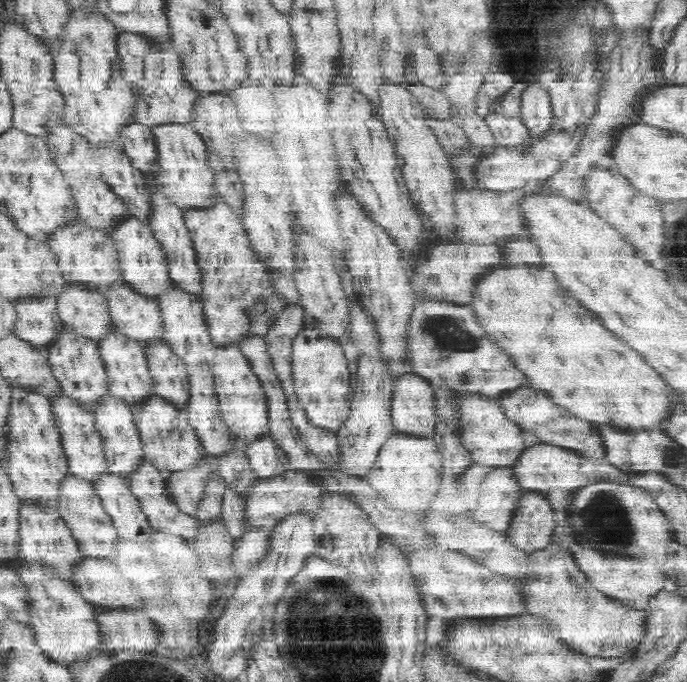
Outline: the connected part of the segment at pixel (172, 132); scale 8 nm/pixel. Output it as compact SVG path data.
M186 120L164 122L153 127L158 147L157 164L152 172L160 194L181 210L211 207L218 197L214 169L210 166L209 155L200 133Z

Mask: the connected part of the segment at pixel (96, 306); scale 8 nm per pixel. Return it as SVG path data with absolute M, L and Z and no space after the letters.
M68 284L57 298L57 312L66 328L100 342L113 332L105 294L87 286Z

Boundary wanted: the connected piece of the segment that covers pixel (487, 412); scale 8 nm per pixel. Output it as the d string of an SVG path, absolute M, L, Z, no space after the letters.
M469 392L460 400L460 422L463 429L462 441L464 447L471 456L473 462L483 465L515 465L525 449L528 447L530 438L523 431L518 421L514 421L504 405L500 403L500 397L489 397L480 393Z

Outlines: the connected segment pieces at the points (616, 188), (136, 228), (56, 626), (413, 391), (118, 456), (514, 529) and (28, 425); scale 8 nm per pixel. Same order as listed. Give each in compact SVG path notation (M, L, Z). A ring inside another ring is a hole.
M611 163L600 170L594 170L592 180L586 182L588 204L602 220L615 228L634 248L654 260L658 254L664 256L664 216L660 200L644 194L632 181L622 175Z
M129 215L124 218L122 225L117 230L110 230L110 235L116 241L123 282L148 296L162 295L175 287L170 278L166 255L160 248L149 223L142 222L139 218Z
M23 563L24 577L30 599L32 599L32 612L30 629L33 631L33 640L44 655L49 656L62 666L84 666L93 645L102 642L101 629L97 621L98 614L76 592L71 581L64 581L46 574L38 566Z
M411 371L396 384L392 400L393 427L409 434L428 435L434 430L433 389L424 375Z
M110 393L101 402L91 406L91 408L94 413L94 418L96 419L97 428L100 430L102 436L107 473L129 480L134 476L134 474L136 474L136 472L138 472L138 468L140 468L140 466L145 462L143 444L140 440L140 430L139 426L135 424L133 408Z
M530 490L520 500L505 533L516 547L534 552L551 542L557 525L558 515L549 500L540 492Z
M20 387L12 388L10 429L14 442L5 469L12 479L14 491L24 503L51 505L60 499L60 484L71 475L61 432L57 428L52 399Z

